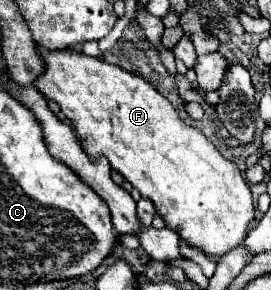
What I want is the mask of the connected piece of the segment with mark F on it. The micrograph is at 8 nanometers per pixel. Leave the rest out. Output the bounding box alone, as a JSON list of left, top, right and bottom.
[35,48,255,262]

